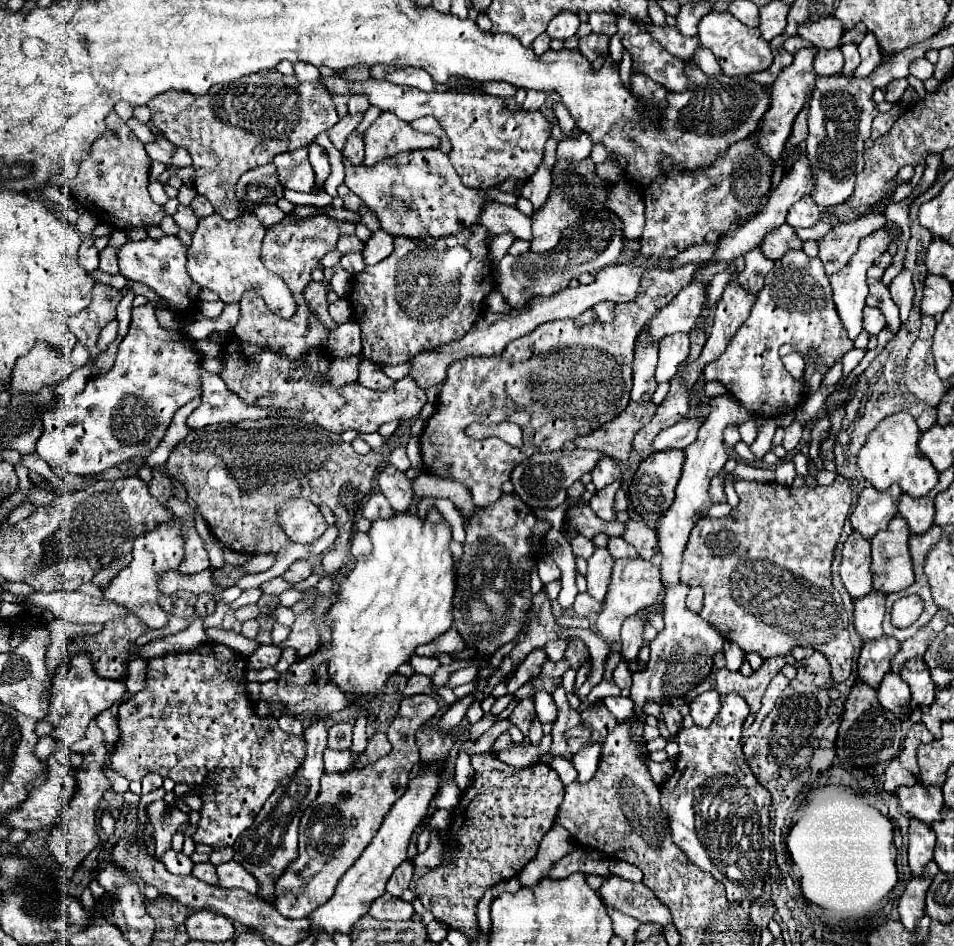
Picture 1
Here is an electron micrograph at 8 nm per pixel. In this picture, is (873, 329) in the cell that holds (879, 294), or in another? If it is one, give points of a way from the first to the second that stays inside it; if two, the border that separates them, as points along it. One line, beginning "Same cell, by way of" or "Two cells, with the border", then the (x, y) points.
Two cells, with the border (867, 304), (870, 307), (877, 307), (878, 309), (880, 309), (880, 311), (882, 311), (884, 317), (886, 318), (887, 325)

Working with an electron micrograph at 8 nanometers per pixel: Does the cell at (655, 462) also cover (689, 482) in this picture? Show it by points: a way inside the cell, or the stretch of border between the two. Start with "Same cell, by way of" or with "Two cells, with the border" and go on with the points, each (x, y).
Two cells, with the border (655, 527), (657, 522), (666, 514), (666, 511), (670, 510), (671, 504), (674, 502), (675, 490), (678, 486), (685, 461), (684, 450)

